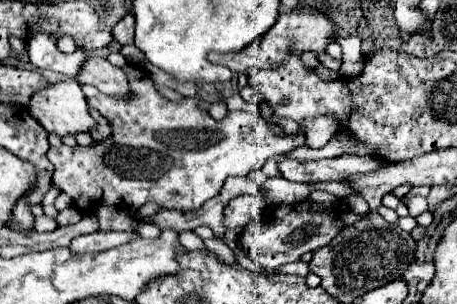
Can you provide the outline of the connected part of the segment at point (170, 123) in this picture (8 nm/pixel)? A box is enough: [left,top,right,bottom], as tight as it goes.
[47,63,305,213]

